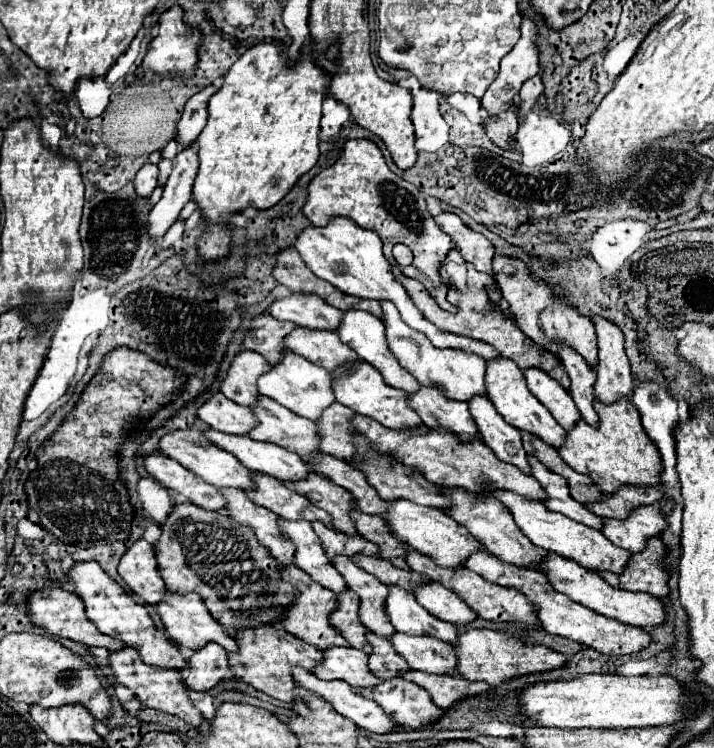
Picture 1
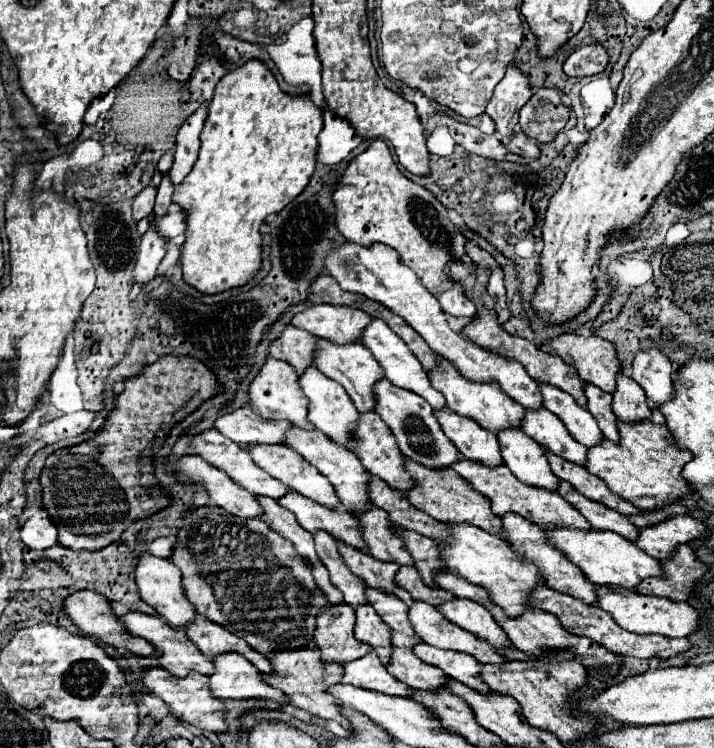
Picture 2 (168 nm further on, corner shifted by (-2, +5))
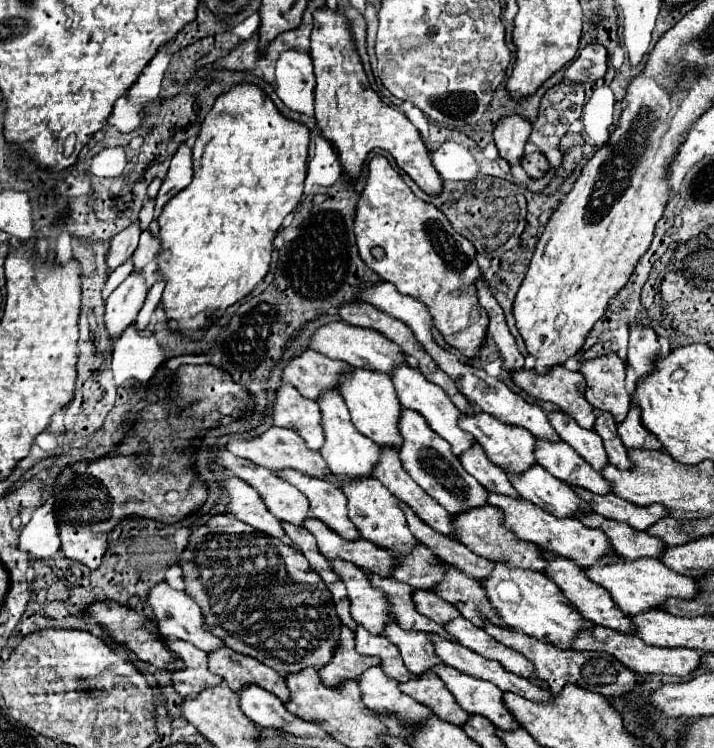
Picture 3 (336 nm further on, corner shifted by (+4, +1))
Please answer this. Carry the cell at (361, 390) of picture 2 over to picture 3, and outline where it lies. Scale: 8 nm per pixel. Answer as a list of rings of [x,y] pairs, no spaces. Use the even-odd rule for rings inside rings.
[[[353,369],[351,373],[343,375],[339,391],[341,391],[341,397],[345,399],[345,403],[349,407],[351,421],[359,433],[369,437],[379,447],[401,449],[403,439],[399,435],[397,425],[399,425],[399,417],[401,417],[403,407],[397,399],[397,393],[395,393],[395,387],[393,387],[389,375],[367,371],[367,369]]]

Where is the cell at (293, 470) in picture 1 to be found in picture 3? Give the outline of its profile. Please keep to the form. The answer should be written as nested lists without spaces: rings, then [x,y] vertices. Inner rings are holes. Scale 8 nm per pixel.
[[[285,469],[279,473],[279,477],[305,493],[315,519],[323,521],[331,531],[341,535],[345,541],[357,541],[361,537],[347,515],[347,497],[339,485],[333,485],[331,481],[319,481],[315,477],[303,477],[303,473],[295,473],[293,469]]]

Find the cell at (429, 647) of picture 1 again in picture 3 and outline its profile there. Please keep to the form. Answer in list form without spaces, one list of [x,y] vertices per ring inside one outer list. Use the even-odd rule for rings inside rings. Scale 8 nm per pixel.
[[[439,665],[435,673],[441,677],[441,681],[445,681],[455,701],[467,713],[481,715],[503,731],[515,731],[521,727],[519,721],[511,715],[511,711],[503,705],[503,693],[489,681],[467,677],[465,673],[459,673],[449,665]]]

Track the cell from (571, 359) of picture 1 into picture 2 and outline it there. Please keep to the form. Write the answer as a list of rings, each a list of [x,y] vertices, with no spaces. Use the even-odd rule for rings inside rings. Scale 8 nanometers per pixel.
[[[583,383],[583,391],[585,391],[585,397],[587,397],[587,409],[589,413],[597,419],[599,423],[599,429],[603,431],[605,439],[617,443],[619,441],[619,431],[617,431],[617,425],[615,425],[615,413],[611,411],[611,393],[605,393],[601,389],[597,389],[597,385],[591,385],[591,383]]]

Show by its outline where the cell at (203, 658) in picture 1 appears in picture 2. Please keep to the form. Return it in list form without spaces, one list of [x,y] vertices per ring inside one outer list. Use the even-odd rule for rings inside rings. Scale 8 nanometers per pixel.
[[[235,651],[221,653],[213,657],[215,673],[209,675],[209,691],[221,699],[249,699],[249,697],[263,697],[275,699],[279,703],[289,703],[281,691],[267,685],[259,671]]]

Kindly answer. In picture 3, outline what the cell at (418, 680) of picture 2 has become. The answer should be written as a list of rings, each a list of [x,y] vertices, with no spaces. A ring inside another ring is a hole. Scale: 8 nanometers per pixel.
[[[429,673],[427,677],[419,677],[415,681],[399,683],[399,687],[415,701],[427,705],[441,721],[461,727],[469,719],[469,713],[457,705],[457,701],[451,697],[445,683],[435,673]]]

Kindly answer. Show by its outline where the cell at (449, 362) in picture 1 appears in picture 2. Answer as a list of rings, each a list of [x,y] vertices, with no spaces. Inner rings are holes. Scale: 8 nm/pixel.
[[[437,355],[437,365],[427,375],[429,383],[445,397],[447,407],[453,409],[455,413],[461,413],[463,417],[473,417],[479,425],[485,425],[485,429],[493,429],[493,433],[499,433],[505,427],[519,427],[525,409],[519,403],[515,403],[505,391],[501,391],[501,387],[495,381],[485,381],[485,383],[471,381],[463,377],[451,361],[439,355]]]

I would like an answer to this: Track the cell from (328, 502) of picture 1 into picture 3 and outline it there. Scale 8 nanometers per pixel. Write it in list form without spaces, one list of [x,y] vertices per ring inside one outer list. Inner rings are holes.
[[[419,545],[415,553],[401,557],[399,569],[395,569],[393,577],[413,589],[433,591],[435,585],[443,581],[445,569],[447,569],[445,563],[431,549],[427,549],[425,545]]]

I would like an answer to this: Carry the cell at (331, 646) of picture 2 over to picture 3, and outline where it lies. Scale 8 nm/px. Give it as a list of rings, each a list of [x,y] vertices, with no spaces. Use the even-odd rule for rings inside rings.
[[[343,625],[339,649],[335,651],[335,657],[331,659],[331,663],[325,665],[323,669],[319,669],[319,675],[321,675],[323,685],[327,685],[329,689],[335,689],[335,687],[343,685],[347,679],[359,681],[361,673],[373,665],[381,665],[381,659],[379,657],[361,657],[355,651],[353,631]]]

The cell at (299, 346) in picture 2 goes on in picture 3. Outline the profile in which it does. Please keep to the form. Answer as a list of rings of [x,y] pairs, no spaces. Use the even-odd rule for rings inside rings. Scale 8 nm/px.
[[[307,349],[287,365],[283,381],[293,385],[303,397],[319,399],[325,391],[337,389],[345,373],[351,373],[351,365]]]

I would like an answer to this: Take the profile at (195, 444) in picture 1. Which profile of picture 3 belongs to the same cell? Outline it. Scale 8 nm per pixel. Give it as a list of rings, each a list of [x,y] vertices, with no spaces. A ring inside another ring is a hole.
[[[217,449],[217,451],[215,451],[215,459],[217,459],[217,463],[223,465],[229,473],[237,475],[239,479],[247,481],[253,489],[257,489],[257,493],[263,497],[267,509],[269,509],[277,519],[287,521],[287,523],[293,523],[293,525],[303,525],[307,519],[313,517],[313,515],[311,515],[311,509],[309,509],[309,503],[307,503],[307,497],[305,497],[297,487],[293,487],[291,483],[287,483],[285,479],[281,479],[277,473],[273,473],[273,471],[269,471],[269,469],[263,469],[263,467],[259,467],[259,465],[247,461],[247,459],[239,459],[239,457],[235,457],[233,453],[229,453],[227,449]]]

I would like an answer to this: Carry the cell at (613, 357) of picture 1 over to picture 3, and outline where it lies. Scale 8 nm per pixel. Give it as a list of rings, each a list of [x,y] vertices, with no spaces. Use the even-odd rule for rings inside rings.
[[[631,405],[631,411],[627,413],[627,419],[623,423],[619,423],[617,431],[619,431],[619,437],[621,437],[621,441],[627,449],[663,451],[661,441],[639,423],[639,407]]]

